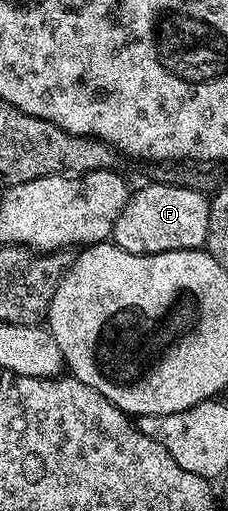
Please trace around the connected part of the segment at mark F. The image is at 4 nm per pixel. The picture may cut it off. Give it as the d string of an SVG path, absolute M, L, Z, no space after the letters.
M150 182L144 188L135 188L127 200L125 210L115 223L113 242L129 254L157 254L186 248L202 249L209 234L211 201L204 193L183 188L180 184Z

